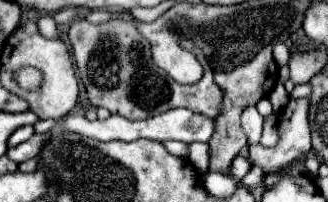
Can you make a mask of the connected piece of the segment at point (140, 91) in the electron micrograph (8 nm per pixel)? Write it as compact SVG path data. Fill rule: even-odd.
M75 20L69 30L69 42L73 48L73 58L79 68L81 82L87 88L87 98L93 106L103 106L111 114L121 114L129 120L149 118L173 108L189 108L193 112L215 118L221 104L221 88L213 80L211 66L203 52L191 42L183 38L183 48L197 54L197 60L203 66L203 78L195 84L195 88L183 88L171 76L161 72L151 62L151 52L147 40L143 40L141 32L135 28L133 20L111 20L105 24L91 24L89 20Z

